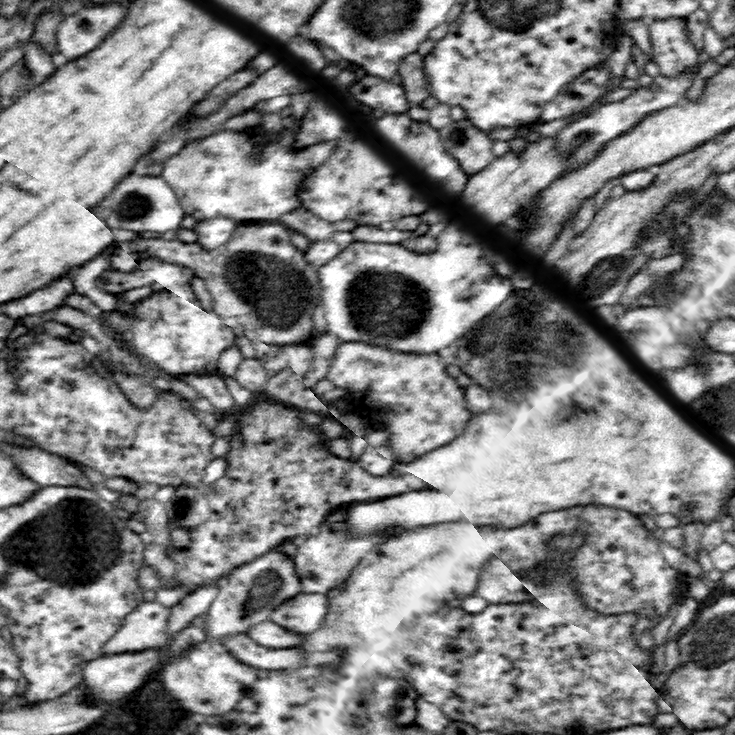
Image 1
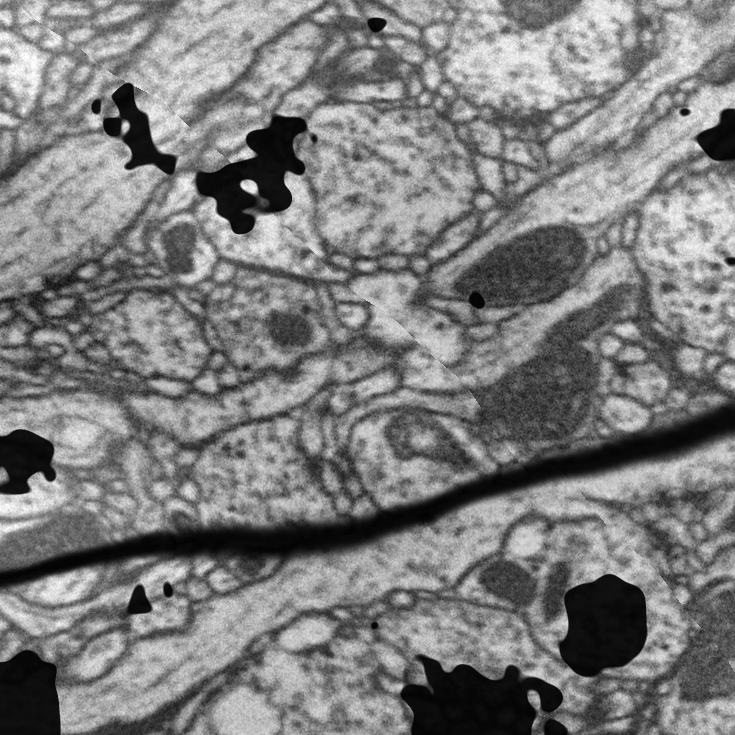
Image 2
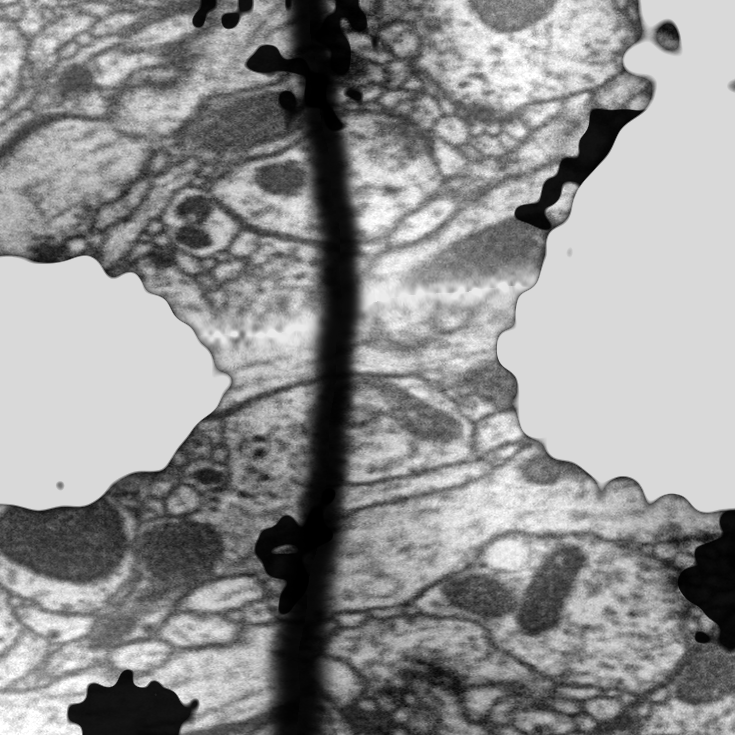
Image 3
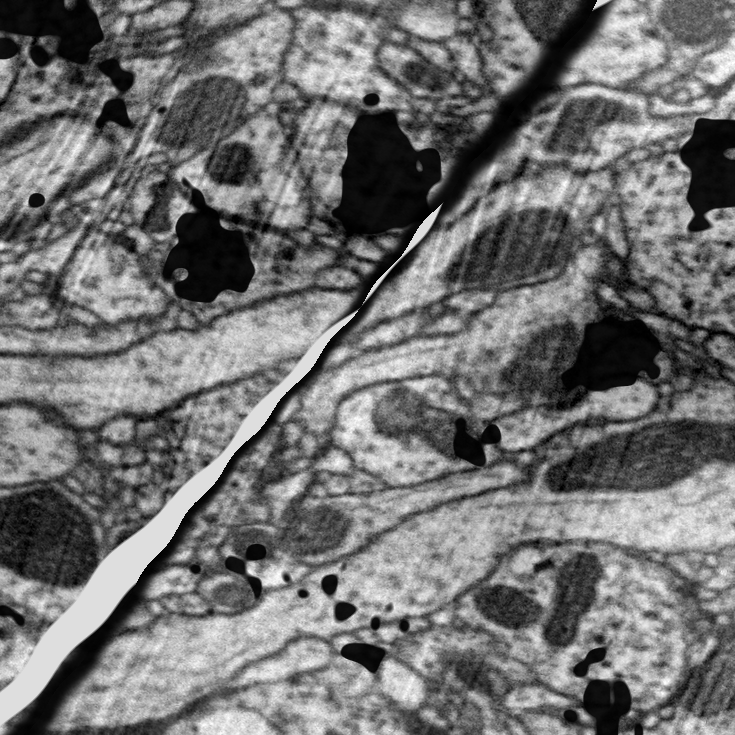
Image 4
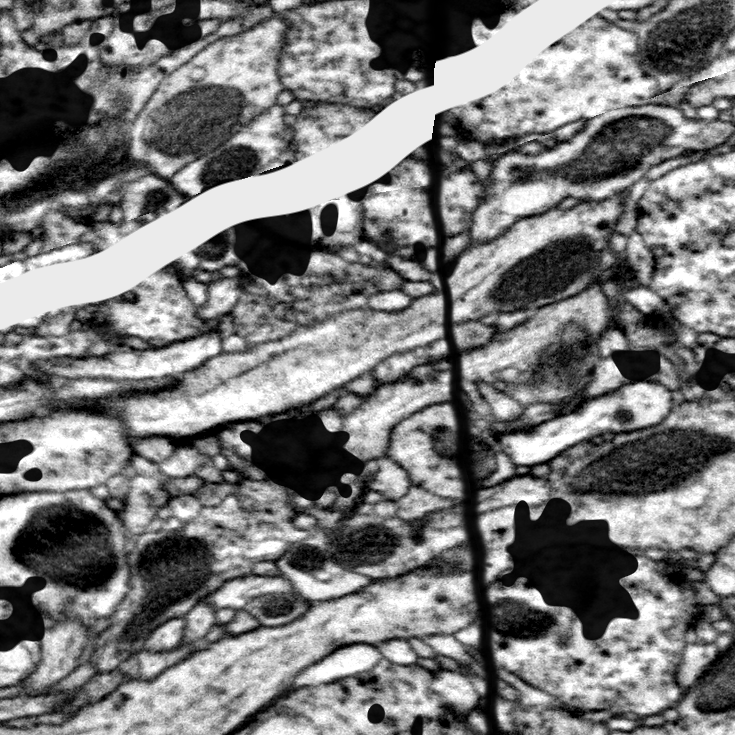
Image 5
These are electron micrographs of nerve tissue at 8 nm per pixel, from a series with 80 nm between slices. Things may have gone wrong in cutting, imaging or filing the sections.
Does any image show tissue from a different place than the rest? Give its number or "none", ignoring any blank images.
none

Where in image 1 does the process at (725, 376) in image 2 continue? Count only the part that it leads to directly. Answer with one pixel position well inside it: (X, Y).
(728, 336)

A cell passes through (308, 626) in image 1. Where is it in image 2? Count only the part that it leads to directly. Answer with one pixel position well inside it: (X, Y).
(249, 566)

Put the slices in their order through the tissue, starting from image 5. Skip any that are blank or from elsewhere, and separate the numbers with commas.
5, 4, 3, 2, 1

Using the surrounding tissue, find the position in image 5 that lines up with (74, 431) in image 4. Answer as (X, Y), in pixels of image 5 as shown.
(112, 442)

